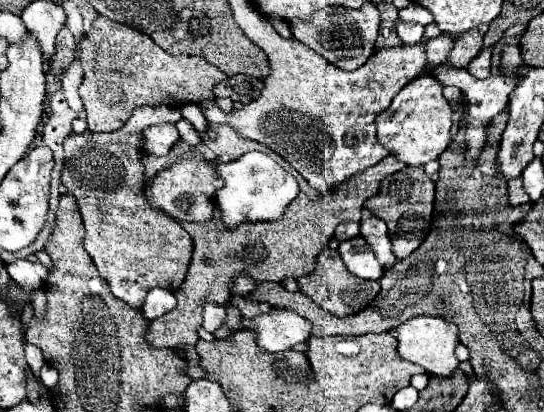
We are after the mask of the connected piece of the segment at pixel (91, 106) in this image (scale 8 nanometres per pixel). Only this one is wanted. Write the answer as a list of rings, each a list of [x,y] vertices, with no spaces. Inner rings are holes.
[[[98,16],[90,30],[84,34],[80,40],[80,50],[78,50],[78,60],[82,62],[84,68],[84,82],[80,84],[80,96],[84,102],[84,110],[88,114],[88,130],[90,132],[116,132],[120,130],[132,112],[138,106],[156,106],[156,104],[166,104],[170,108],[182,108],[184,104],[200,104],[202,100],[212,100],[212,88],[216,82],[228,78],[224,72],[218,68],[210,66],[204,58],[200,56],[172,56],[164,52],[152,38],[136,28],[130,28],[126,24],[114,22],[106,16]]]

